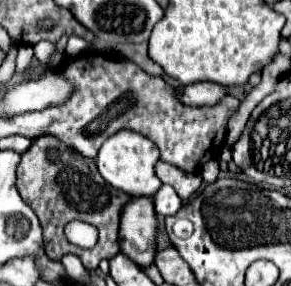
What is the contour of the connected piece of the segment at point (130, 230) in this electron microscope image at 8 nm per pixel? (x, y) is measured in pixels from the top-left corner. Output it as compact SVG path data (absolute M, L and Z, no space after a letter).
M135 197L121 211L121 253L149 267L157 253L157 213L151 197Z

